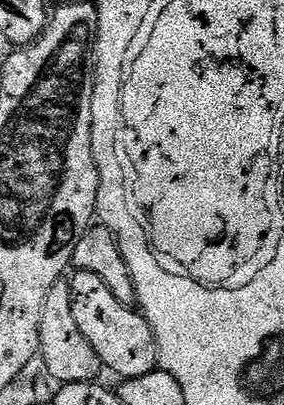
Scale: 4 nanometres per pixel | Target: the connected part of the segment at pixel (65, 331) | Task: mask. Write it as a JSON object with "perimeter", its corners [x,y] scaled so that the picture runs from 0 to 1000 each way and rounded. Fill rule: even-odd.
{"perimeter":[[[215,686],[162,726],[162,756],[148,756],[134,879],[144,891],[155,886],[151,916],[169,919],[201,951],[338,938],[349,919],[359,919],[345,874],[331,874],[331,854],[317,854],[289,815],[275,815],[275,793],[261,788],[254,763],[254,704],[236,689]]]}

